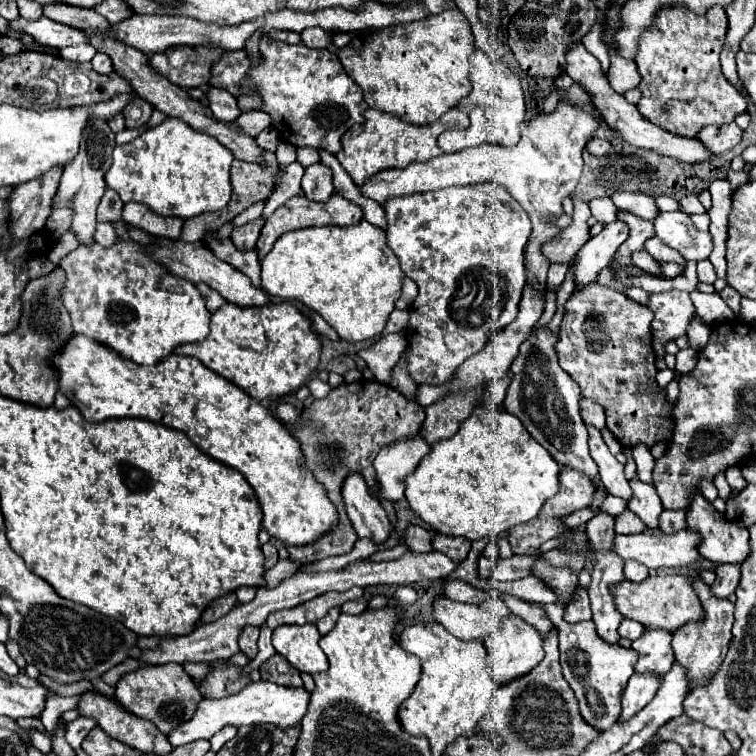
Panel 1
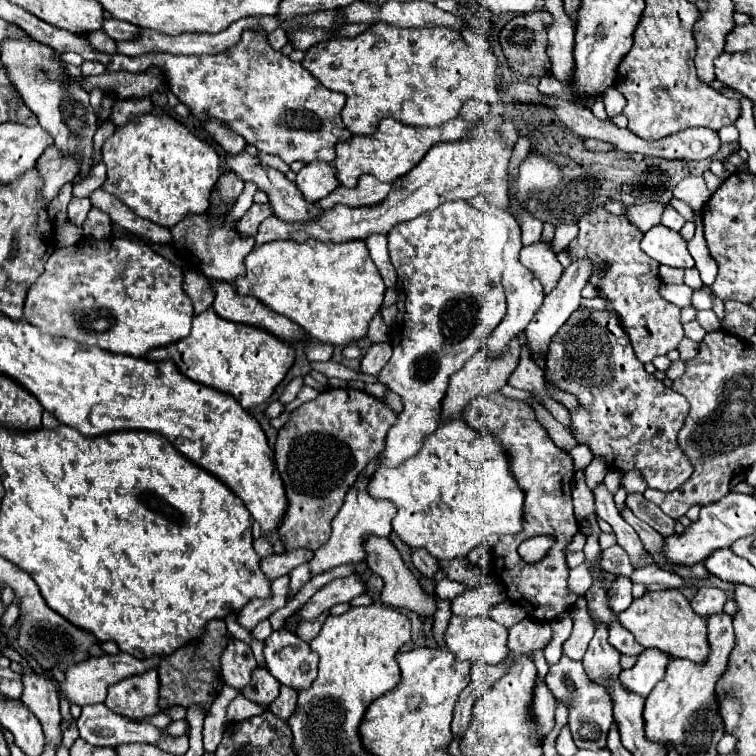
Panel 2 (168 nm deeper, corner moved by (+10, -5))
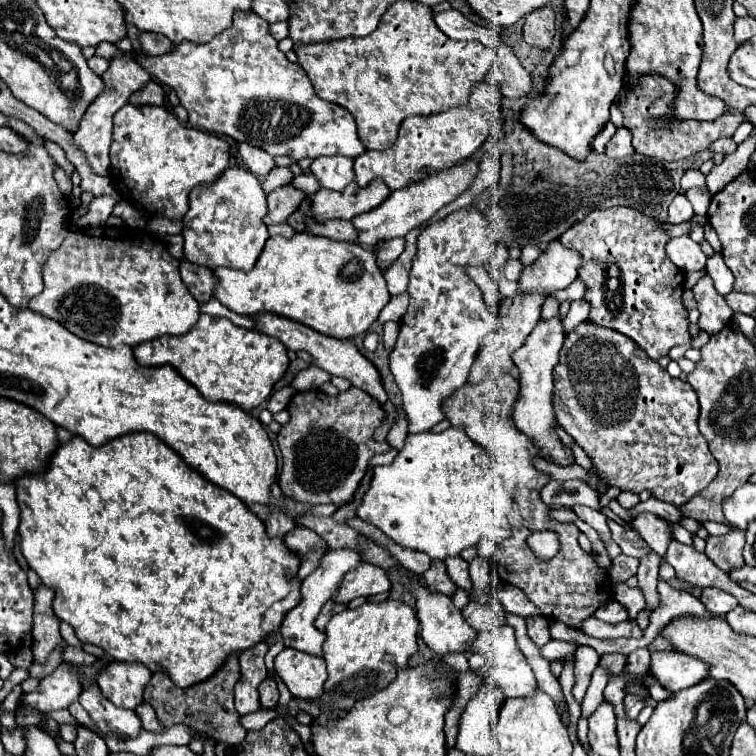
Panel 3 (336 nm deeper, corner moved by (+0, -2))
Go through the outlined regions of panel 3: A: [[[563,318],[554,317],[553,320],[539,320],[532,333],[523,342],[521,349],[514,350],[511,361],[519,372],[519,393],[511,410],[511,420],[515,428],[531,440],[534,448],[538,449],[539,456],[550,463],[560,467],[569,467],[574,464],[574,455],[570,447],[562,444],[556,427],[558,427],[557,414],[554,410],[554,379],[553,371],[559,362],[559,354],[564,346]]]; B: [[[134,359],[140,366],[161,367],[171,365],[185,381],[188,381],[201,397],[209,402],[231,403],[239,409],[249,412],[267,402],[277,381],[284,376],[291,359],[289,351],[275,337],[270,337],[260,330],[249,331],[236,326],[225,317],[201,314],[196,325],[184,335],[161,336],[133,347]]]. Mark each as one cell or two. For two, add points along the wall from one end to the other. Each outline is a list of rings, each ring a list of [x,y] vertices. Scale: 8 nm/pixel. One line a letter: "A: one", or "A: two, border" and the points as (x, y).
A: one
B: one

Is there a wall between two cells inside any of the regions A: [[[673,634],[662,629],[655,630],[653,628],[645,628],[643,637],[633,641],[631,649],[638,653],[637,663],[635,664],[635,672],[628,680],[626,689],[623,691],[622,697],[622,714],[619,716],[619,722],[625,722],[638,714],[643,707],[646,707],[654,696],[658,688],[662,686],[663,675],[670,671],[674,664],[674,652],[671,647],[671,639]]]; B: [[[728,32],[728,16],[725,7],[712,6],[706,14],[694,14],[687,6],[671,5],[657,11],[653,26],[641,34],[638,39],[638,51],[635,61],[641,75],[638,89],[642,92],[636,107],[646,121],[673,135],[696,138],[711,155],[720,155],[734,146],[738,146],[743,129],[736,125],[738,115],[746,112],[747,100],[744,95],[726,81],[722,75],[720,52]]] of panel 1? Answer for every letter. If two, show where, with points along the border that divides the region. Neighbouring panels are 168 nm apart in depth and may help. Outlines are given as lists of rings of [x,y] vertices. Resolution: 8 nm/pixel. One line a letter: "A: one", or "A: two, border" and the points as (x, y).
A: two, border (635, 672), (648, 671), (662, 676)
B: two, border (734, 122), (706, 125), (695, 137)

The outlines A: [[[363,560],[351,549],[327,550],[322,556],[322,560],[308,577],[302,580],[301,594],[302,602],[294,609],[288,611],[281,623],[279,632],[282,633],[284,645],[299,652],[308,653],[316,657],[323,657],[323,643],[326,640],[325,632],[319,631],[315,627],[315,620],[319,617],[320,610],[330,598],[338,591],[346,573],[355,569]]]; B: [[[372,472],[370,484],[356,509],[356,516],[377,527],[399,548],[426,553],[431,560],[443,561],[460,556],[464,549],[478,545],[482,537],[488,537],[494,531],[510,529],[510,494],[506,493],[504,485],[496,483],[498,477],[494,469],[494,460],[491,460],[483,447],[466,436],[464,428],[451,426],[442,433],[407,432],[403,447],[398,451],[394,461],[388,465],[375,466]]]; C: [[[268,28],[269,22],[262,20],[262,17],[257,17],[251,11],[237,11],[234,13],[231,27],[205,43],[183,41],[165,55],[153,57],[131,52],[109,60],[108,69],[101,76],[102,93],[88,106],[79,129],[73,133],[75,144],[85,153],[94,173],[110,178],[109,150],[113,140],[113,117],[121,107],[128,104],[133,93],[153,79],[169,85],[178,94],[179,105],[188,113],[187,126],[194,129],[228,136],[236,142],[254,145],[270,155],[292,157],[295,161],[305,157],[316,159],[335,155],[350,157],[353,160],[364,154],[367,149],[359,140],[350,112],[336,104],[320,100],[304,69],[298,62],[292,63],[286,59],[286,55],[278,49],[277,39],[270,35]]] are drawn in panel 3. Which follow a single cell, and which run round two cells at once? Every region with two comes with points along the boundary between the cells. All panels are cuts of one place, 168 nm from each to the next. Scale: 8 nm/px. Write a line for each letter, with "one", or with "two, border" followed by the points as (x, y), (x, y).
A: one
B: one
C: two, border (130, 54), (143, 66), (154, 78)

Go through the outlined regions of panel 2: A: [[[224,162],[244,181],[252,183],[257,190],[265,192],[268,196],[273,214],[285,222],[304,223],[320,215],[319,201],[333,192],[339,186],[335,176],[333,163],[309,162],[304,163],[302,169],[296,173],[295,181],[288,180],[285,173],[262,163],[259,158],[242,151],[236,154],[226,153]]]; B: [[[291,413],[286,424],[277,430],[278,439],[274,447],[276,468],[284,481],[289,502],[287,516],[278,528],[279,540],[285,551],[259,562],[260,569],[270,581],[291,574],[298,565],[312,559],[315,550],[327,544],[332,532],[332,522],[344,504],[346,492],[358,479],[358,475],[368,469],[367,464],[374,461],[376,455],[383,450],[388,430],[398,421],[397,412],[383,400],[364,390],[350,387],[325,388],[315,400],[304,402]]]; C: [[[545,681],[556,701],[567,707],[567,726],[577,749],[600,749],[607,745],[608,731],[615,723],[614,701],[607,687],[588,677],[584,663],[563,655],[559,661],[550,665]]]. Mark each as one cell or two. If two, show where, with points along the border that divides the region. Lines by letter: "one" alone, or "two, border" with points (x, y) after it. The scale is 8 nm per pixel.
A: two, border (295, 181), (295, 185), (301, 194), (308, 201), (317, 204)
B: two, border (284, 551), (306, 549), (312, 553)
C: one

